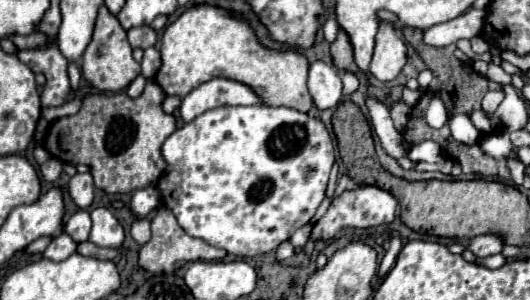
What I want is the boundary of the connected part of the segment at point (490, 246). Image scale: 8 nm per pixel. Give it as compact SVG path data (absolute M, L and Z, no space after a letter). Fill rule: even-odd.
M494 234L476 236L468 244L468 250L472 250L478 258L486 258L486 256L492 256L492 254L500 254L502 248L504 248L502 238L500 236L494 236Z

